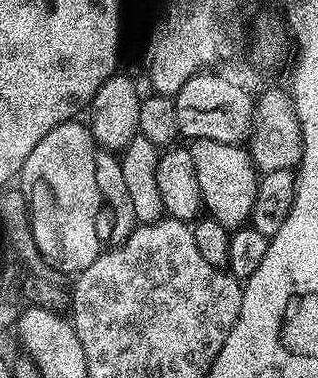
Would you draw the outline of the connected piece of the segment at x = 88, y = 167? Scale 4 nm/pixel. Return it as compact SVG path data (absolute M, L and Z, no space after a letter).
M74 119L71 121L64 121L59 127L55 127L51 131L47 131L47 135L43 135L43 139L39 139L39 144L35 146L35 151L31 151L31 155L27 155L27 159L23 163L21 172L19 174L20 188L25 194L25 198L28 201L29 221L30 229L33 232L35 239L35 246L39 249L39 254L43 255L43 259L46 263L53 268L57 268L59 272L63 272L68 275L76 275L87 267L91 267L91 263L95 263L95 259L103 252L103 244L101 245L101 233L97 230L97 216L100 215L101 209L103 213L103 202L101 200L101 192L99 191L99 183L95 179L95 155L98 151L98 144L93 138L93 134L90 132L90 126L83 123L80 125L80 120Z

